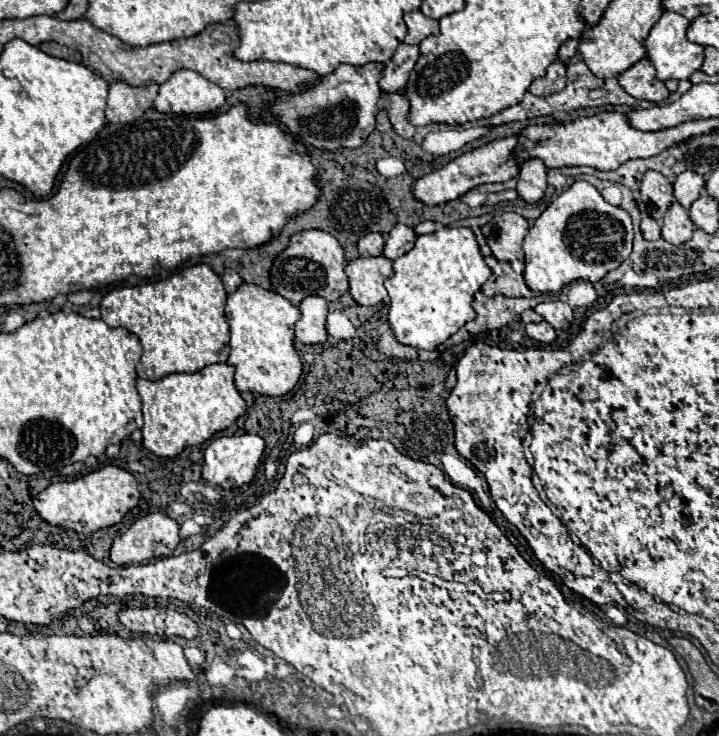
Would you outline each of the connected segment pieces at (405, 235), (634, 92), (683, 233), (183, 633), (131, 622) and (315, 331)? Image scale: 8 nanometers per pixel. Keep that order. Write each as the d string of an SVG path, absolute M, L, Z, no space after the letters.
M395 225L391 229L391 233L387 235L383 255L387 259L395 261L397 257L401 257L401 255L405 255L407 251L413 249L415 239L417 239L417 235L415 235L415 231L411 227L407 227L407 225Z
M649 59L637 61L625 73L621 73L617 77L617 81L625 89L625 93L629 93L635 99L659 103L659 101L665 101L669 97L665 83L661 83L655 77L655 71L653 71L653 65L649 63Z
M677 201L671 203L669 211L663 217L663 227L661 227L661 237L673 245L683 245L691 239L693 235L693 221L689 219L687 209L683 209Z
M169 611L167 621L165 621L165 629L163 629L165 637L179 635L179 637L185 637L185 639L193 639L193 637L197 637L197 633L199 633L199 627L193 619L189 619L183 613Z
M123 609L121 623L137 635L155 635L155 615L151 609Z
M319 295L305 297L299 303L301 317L295 323L295 339L305 345L323 345L327 341L325 317L327 317L327 301Z

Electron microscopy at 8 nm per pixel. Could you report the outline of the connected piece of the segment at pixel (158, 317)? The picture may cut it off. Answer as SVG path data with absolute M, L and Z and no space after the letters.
M209 265L187 267L163 281L147 283L139 287L121 287L109 291L101 301L101 319L109 327L125 327L135 333L143 345L143 355L137 365L137 375L141 379L157 381L171 373L197 373L207 365L225 363L229 357L229 325L225 319L225 299L223 281L213 273Z

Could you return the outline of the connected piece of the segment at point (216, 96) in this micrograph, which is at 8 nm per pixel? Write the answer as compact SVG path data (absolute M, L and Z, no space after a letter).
M175 71L163 85L153 101L159 113L185 113L205 115L217 111L225 103L225 91L195 71Z

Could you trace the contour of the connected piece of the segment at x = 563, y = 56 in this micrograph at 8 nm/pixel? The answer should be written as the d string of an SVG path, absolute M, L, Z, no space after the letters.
M567 39L561 47L559 47L559 59L561 61L567 61L567 59L571 59L575 53L577 53L577 39Z

